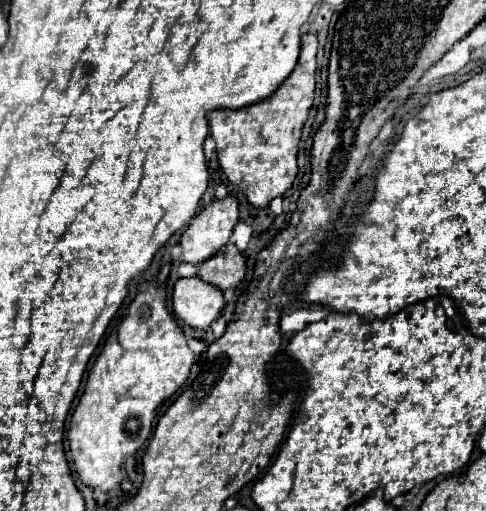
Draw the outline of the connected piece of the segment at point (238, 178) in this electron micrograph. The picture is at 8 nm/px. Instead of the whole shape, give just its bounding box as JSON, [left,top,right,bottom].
[207,35,317,207]

